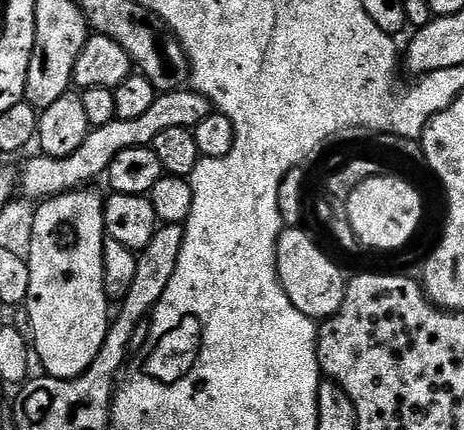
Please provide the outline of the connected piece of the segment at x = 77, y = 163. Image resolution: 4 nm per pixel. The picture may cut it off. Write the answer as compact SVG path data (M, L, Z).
M180 88L160 93L153 100L149 109L137 116L137 120L121 120L116 118L114 122L104 126L96 126L85 136L85 144L73 152L73 156L64 158L48 158L38 156L31 158L24 164L23 170L18 175L17 182L21 187L21 194L34 200L46 200L56 198L70 190L78 190L86 187L94 178L102 179L107 173L109 164L113 164L113 156L117 152L125 152L125 148L137 148L138 146L150 146L153 136L165 128L185 128L194 130L205 116L213 112L211 102L204 94L198 94L193 88Z

